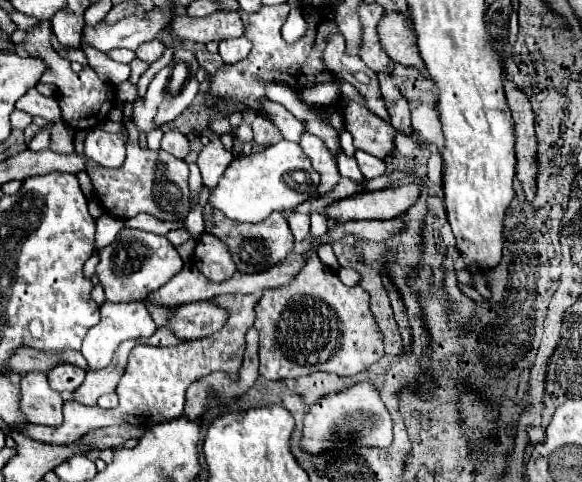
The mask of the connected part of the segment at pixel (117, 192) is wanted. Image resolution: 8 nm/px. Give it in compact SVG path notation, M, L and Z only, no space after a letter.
M124 103L123 122L127 128L129 142L126 145L126 161L118 169L102 169L88 159L88 175L96 189L96 199L108 215L130 219L138 213L150 213L158 219L186 219L190 213L190 195L188 195L188 165L182 159L166 151L140 149L139 131L132 123L133 103Z

